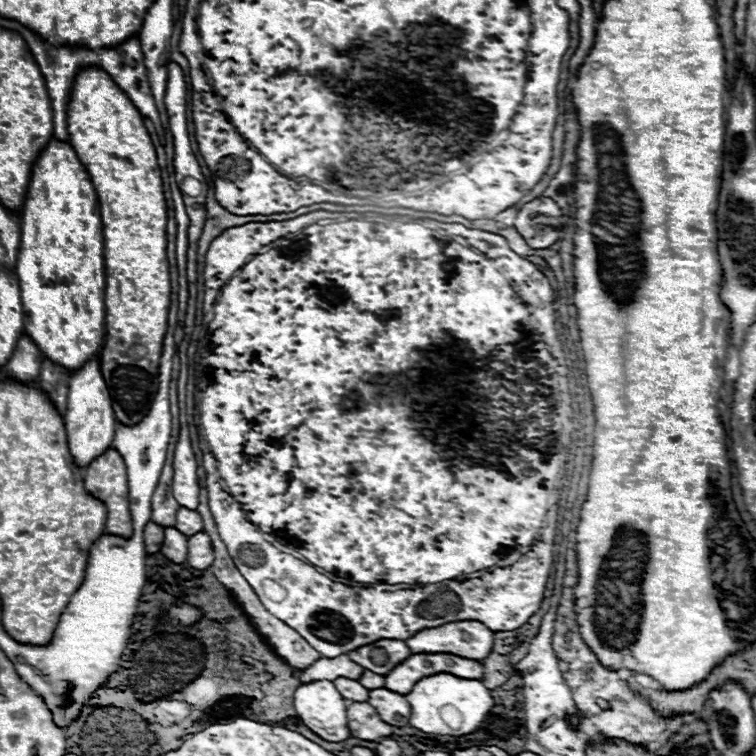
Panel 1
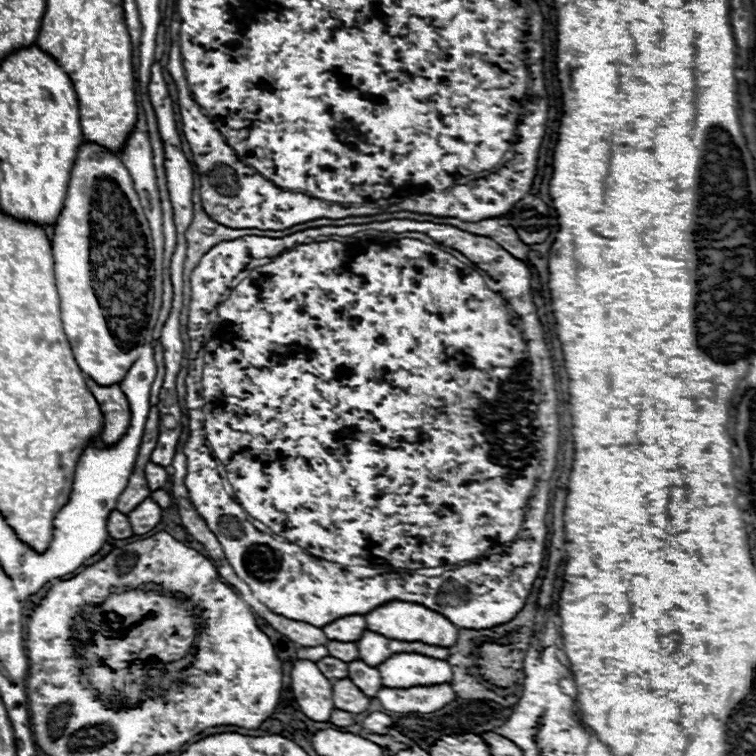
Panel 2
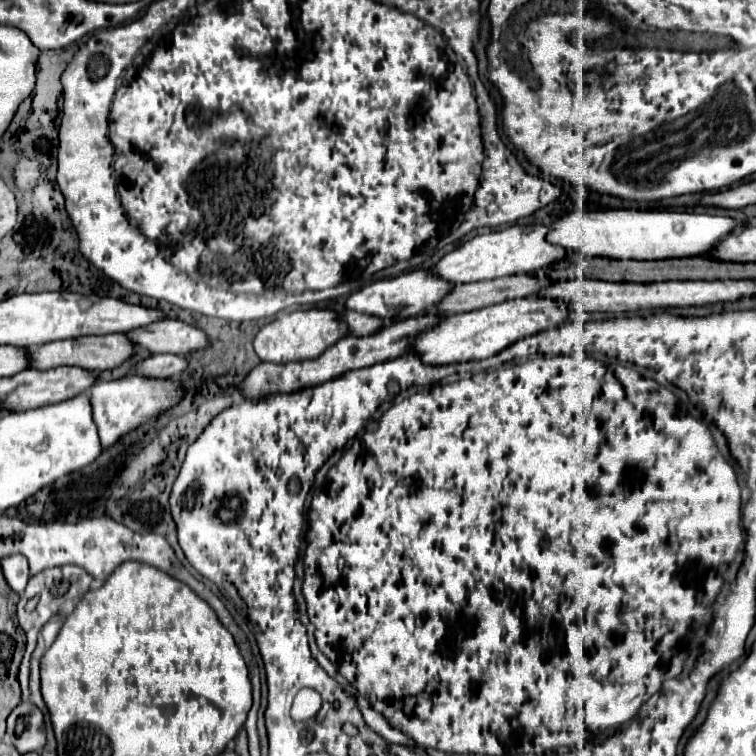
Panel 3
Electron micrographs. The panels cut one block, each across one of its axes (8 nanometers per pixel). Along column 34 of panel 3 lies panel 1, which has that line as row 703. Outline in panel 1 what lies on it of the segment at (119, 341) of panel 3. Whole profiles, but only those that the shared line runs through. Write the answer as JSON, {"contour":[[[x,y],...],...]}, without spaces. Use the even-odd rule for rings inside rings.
{"contour":[[[350,702],[346,716],[348,716],[348,728],[352,736],[360,740],[384,738],[390,736],[394,730],[394,726],[380,720],[374,706],[370,706],[368,702]]]}

